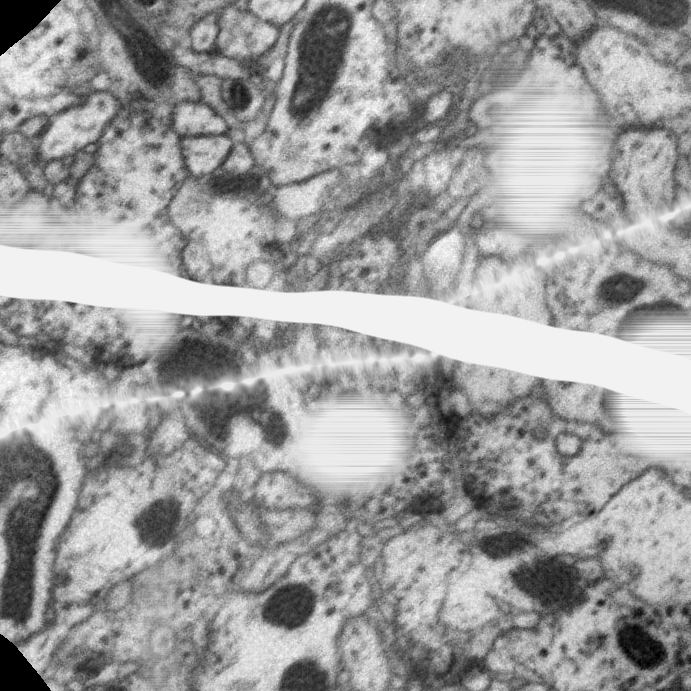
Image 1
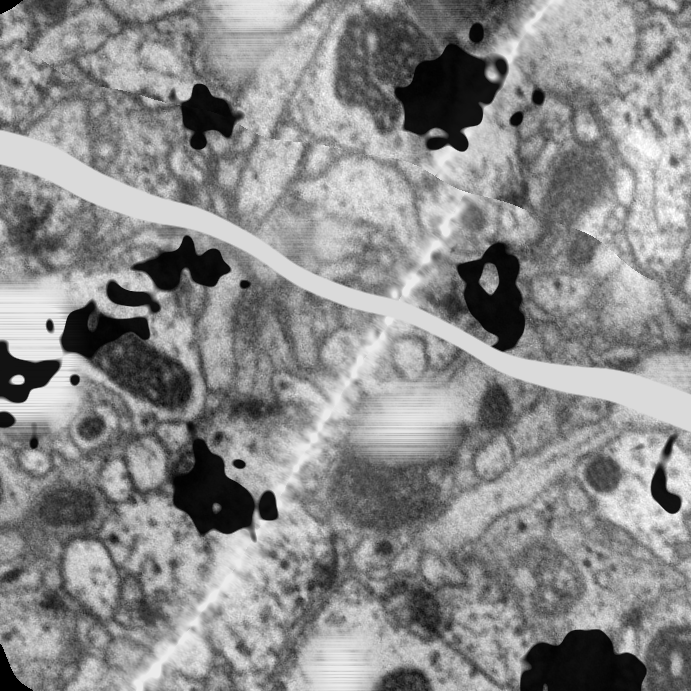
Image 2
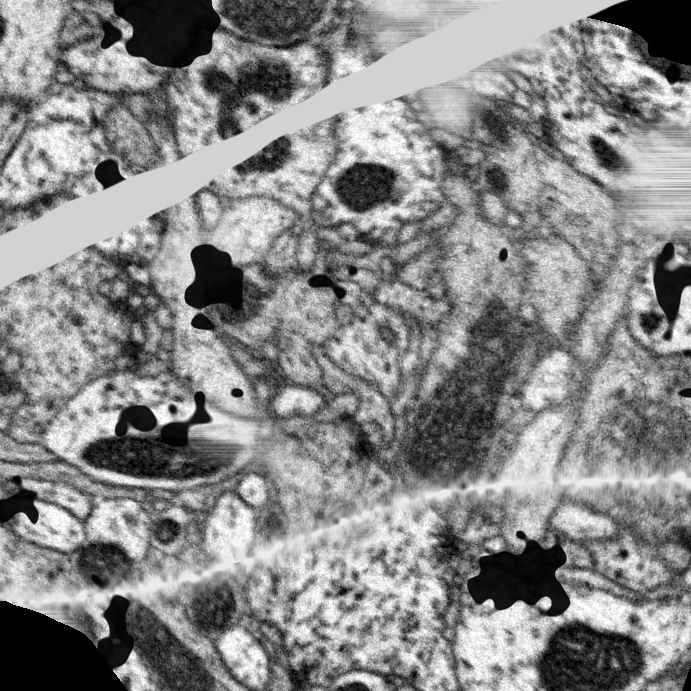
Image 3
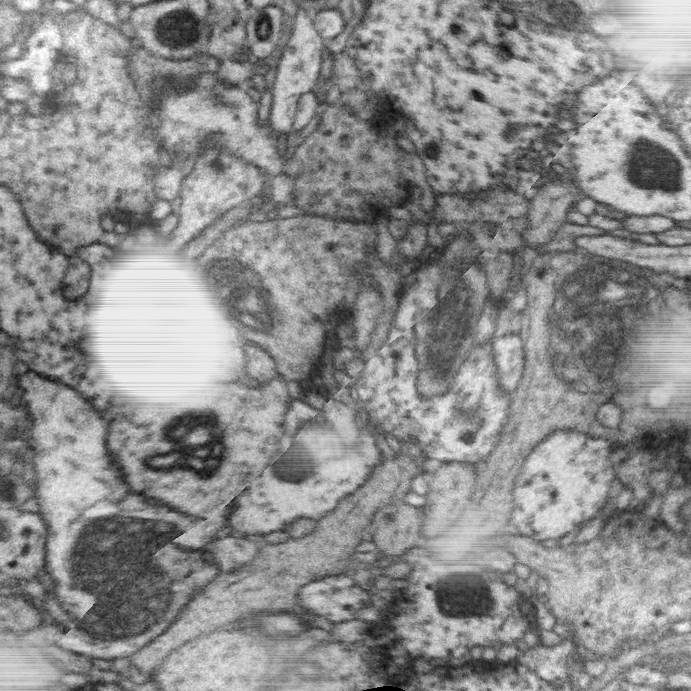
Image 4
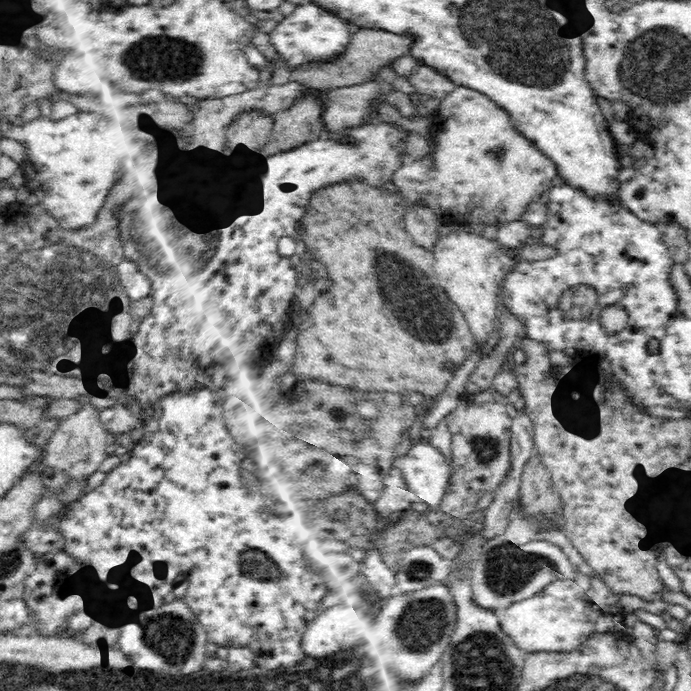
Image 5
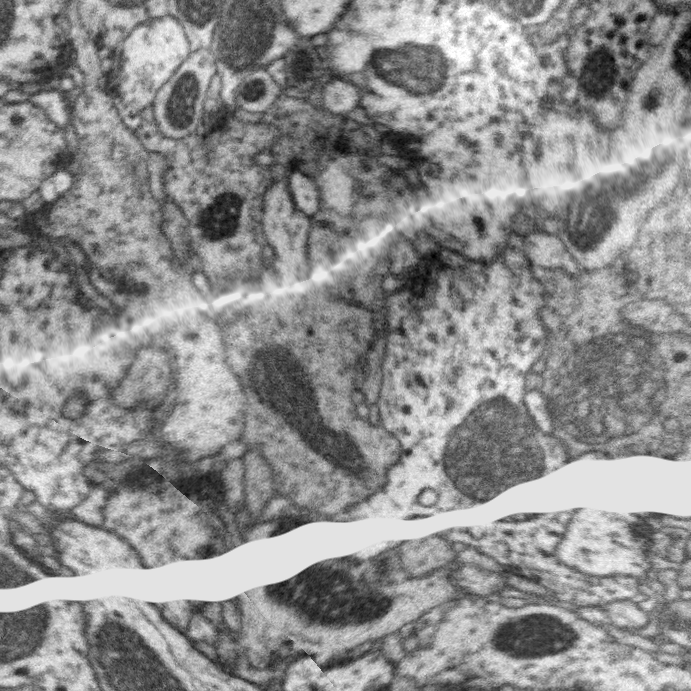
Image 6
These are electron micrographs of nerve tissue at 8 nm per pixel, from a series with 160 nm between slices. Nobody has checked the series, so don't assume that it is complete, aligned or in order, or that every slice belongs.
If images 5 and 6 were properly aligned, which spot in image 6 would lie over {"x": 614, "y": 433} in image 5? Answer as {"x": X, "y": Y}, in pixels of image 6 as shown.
{"x": 82, "y": 241}

